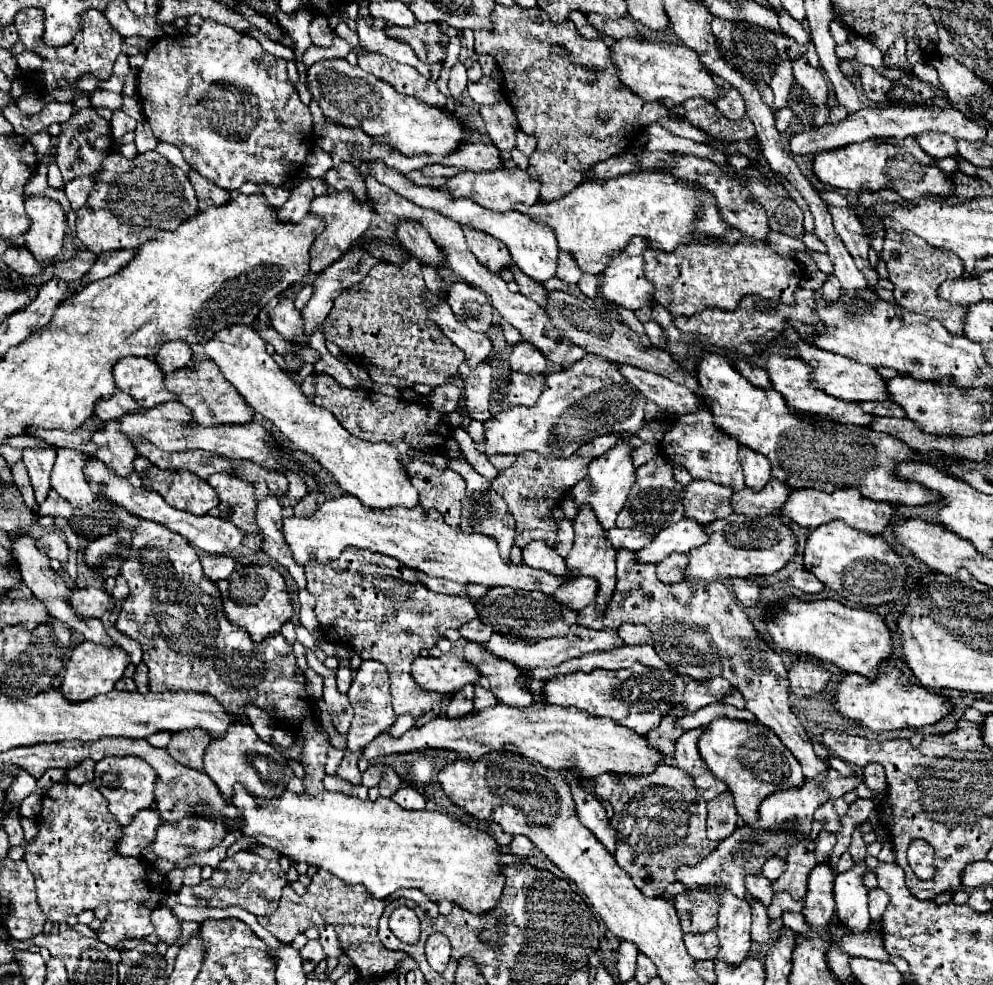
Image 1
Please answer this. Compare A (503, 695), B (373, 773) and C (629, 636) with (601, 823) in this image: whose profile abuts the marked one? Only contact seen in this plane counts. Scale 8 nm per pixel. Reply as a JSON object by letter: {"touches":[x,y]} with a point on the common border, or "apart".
{"A":"apart","B":"apart","C":"apart"}

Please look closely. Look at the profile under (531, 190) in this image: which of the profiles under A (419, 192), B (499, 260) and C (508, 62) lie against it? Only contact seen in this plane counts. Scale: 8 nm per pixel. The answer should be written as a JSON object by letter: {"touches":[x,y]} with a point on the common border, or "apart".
{"A":{"touches":[476,202]},"B":"apart","C":{"touches":[538,181]}}

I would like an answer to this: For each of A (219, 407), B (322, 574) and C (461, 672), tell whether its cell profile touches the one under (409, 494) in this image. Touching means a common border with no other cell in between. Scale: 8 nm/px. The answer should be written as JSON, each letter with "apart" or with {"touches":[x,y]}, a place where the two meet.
{"A":{"touches":[233,385]},"B":"apart","C":"apart"}

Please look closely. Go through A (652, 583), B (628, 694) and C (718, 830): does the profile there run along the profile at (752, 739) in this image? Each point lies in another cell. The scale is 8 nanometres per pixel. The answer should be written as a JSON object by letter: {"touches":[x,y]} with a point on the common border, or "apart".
{"A":{"touches":[784,745]},"B":"apart","C":{"touches":[734,805]}}

